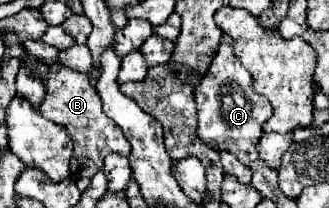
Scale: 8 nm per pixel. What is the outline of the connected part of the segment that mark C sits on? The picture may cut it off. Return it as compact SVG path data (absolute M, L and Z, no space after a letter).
M220 43L212 67L194 93L198 105L198 137L216 151L224 149L234 153L244 165L256 161L256 145L262 137L262 125L272 117L272 105L252 89L252 75L232 55L230 45Z

